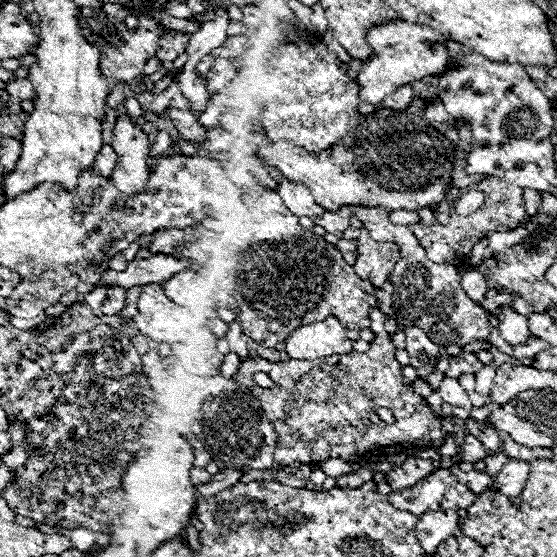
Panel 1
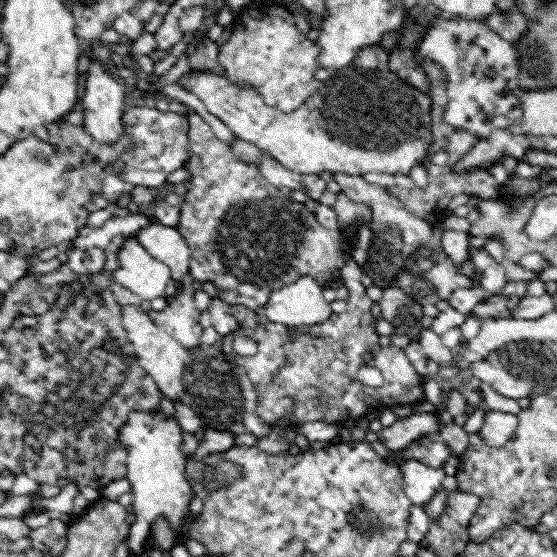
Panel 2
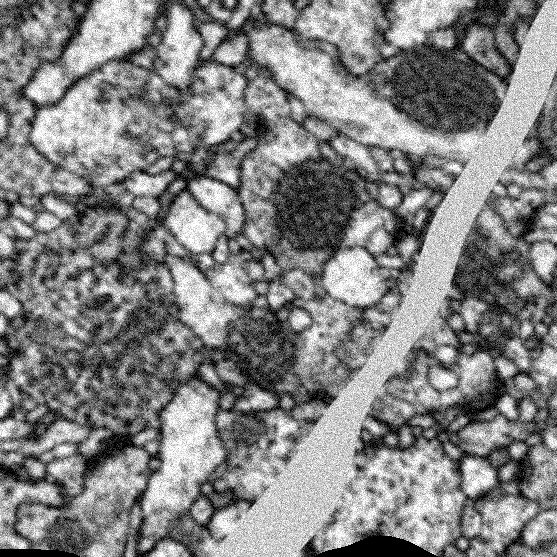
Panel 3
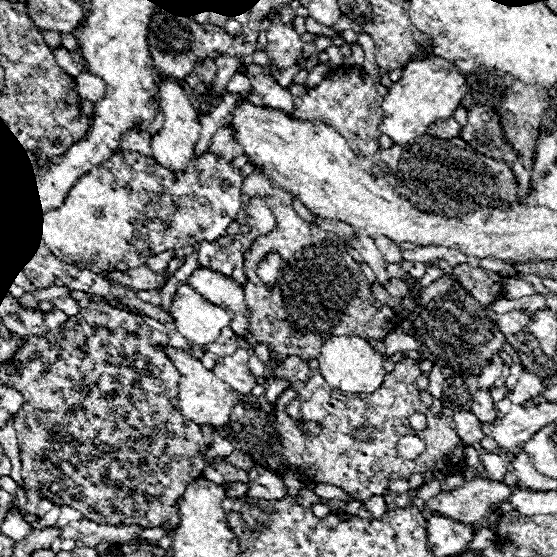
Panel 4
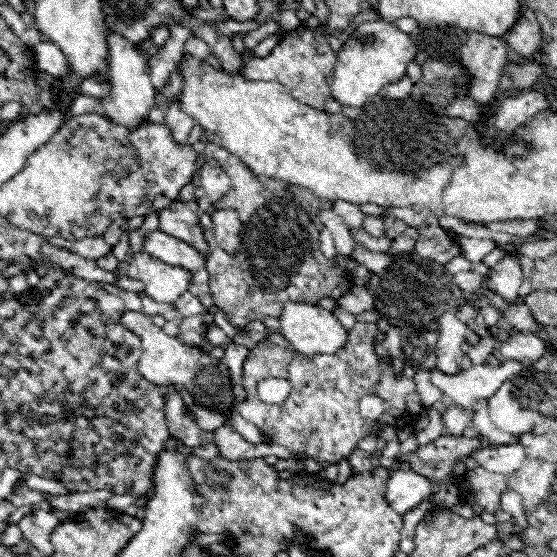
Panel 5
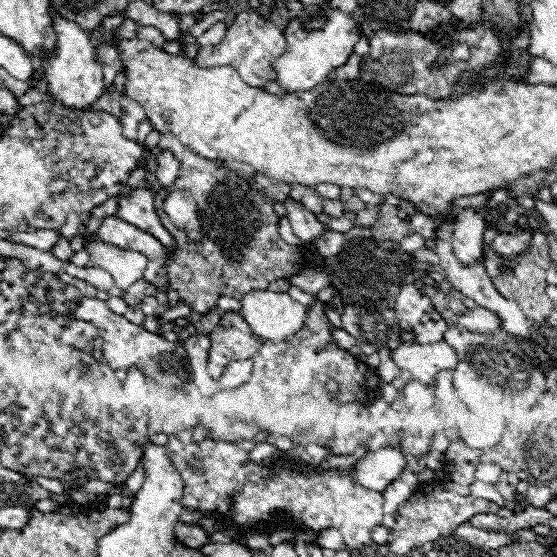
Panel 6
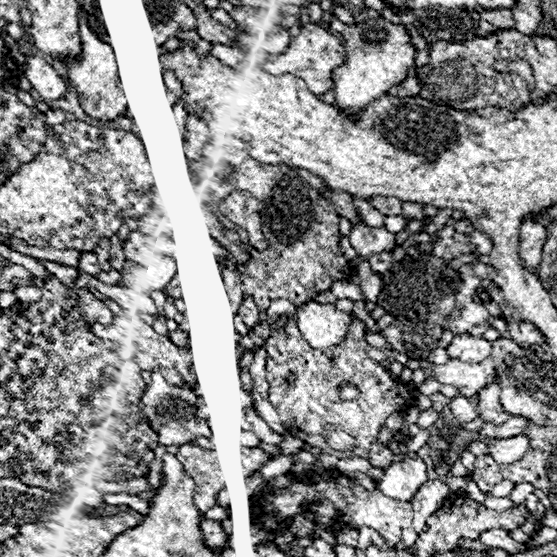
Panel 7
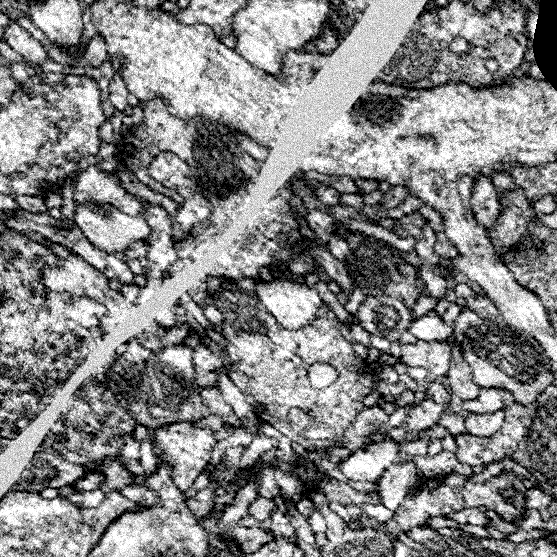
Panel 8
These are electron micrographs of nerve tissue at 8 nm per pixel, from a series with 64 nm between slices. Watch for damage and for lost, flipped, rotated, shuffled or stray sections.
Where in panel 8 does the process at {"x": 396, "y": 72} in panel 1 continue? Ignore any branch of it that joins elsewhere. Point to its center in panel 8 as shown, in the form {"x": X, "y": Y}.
{"x": 289, "y": 6}

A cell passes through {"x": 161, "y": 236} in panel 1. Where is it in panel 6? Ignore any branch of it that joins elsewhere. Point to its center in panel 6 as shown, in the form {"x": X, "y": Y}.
{"x": 138, "y": 208}

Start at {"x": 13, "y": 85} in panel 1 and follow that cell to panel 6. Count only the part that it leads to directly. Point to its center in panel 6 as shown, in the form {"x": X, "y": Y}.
{"x": 16, "y": 62}

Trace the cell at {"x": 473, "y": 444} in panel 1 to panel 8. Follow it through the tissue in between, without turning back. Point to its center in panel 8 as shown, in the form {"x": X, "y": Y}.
{"x": 436, "y": 391}

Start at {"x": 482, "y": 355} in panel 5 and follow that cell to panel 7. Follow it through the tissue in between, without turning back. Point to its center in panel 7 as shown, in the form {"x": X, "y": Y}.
{"x": 471, "y": 349}

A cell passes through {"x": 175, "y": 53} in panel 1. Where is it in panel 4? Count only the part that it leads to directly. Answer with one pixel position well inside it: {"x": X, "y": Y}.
{"x": 228, "y": 66}

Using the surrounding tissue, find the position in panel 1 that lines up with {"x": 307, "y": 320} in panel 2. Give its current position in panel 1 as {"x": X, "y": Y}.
{"x": 326, "y": 358}

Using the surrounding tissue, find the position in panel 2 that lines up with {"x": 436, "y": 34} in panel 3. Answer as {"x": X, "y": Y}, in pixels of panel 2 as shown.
{"x": 360, "y": 56}

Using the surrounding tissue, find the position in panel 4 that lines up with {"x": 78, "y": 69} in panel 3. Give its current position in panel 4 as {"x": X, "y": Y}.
{"x": 83, "y": 166}

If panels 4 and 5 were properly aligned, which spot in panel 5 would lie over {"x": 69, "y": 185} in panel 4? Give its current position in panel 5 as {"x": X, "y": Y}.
{"x": 25, "y": 154}

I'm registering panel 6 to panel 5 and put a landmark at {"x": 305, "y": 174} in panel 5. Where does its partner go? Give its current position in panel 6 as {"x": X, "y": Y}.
{"x": 259, "y": 156}

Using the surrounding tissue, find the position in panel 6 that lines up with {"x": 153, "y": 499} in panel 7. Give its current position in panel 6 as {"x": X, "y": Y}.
{"x": 139, "y": 495}

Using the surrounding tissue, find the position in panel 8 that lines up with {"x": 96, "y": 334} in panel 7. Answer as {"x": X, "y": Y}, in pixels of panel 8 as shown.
{"x": 52, "y": 285}

